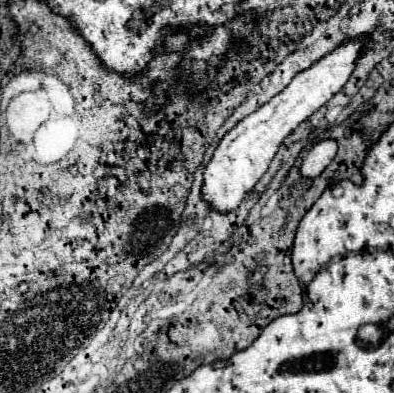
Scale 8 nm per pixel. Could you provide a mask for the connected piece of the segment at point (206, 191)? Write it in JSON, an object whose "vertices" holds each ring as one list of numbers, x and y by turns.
{"vertices":[[356,37,322,57,318,63,298,73,284,91,280,91,270,103,262,105,258,111,244,117,236,127,232,127,218,143,210,163,204,169,202,199,218,213,234,211,244,197,252,191,258,179,266,173,270,161,274,159,278,145,288,137,302,121,306,121,314,111,318,111,334,93,338,93,350,79,354,61,358,59,366,37]]}

